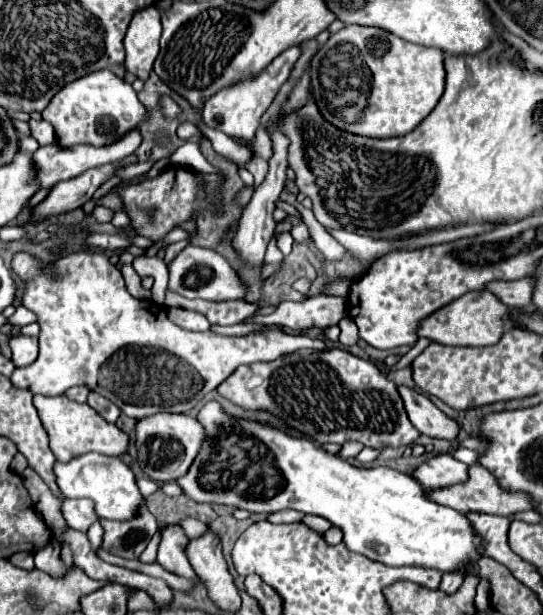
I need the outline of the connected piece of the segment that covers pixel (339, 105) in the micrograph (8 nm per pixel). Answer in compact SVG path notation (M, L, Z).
M347 25L311 59L311 93L325 121L363 137L401 137L423 121L445 89L445 53L403 41L379 27Z

